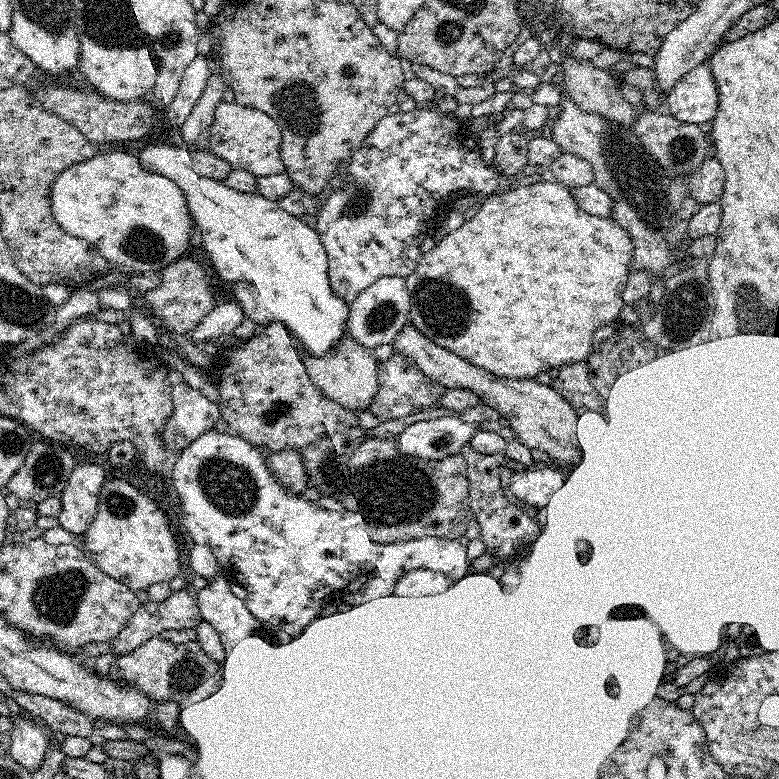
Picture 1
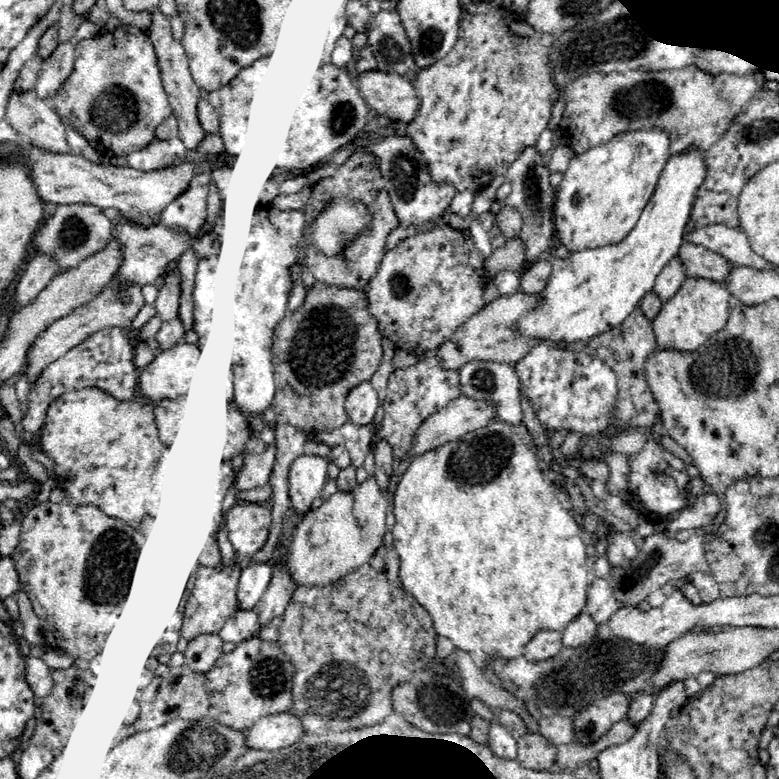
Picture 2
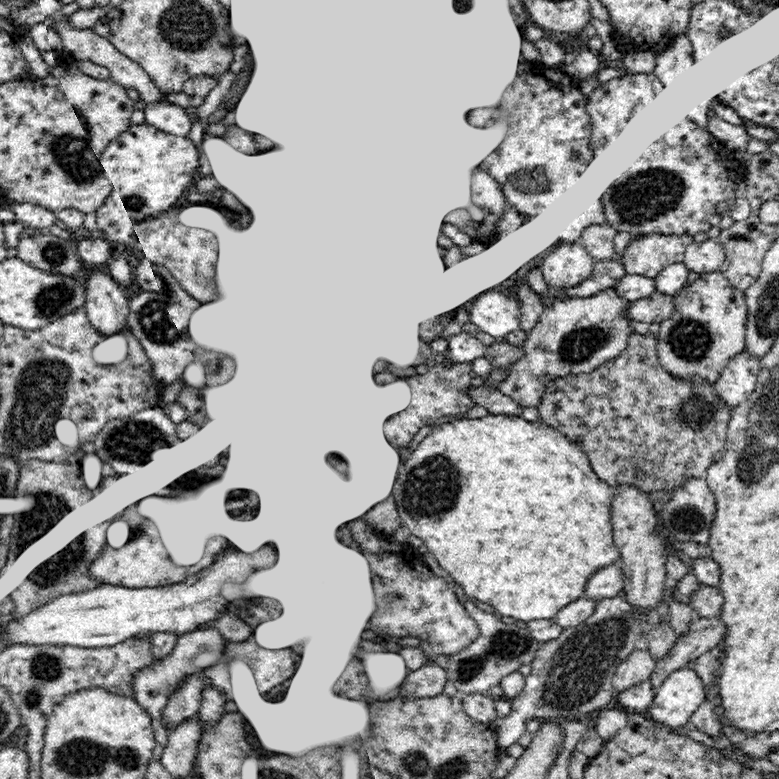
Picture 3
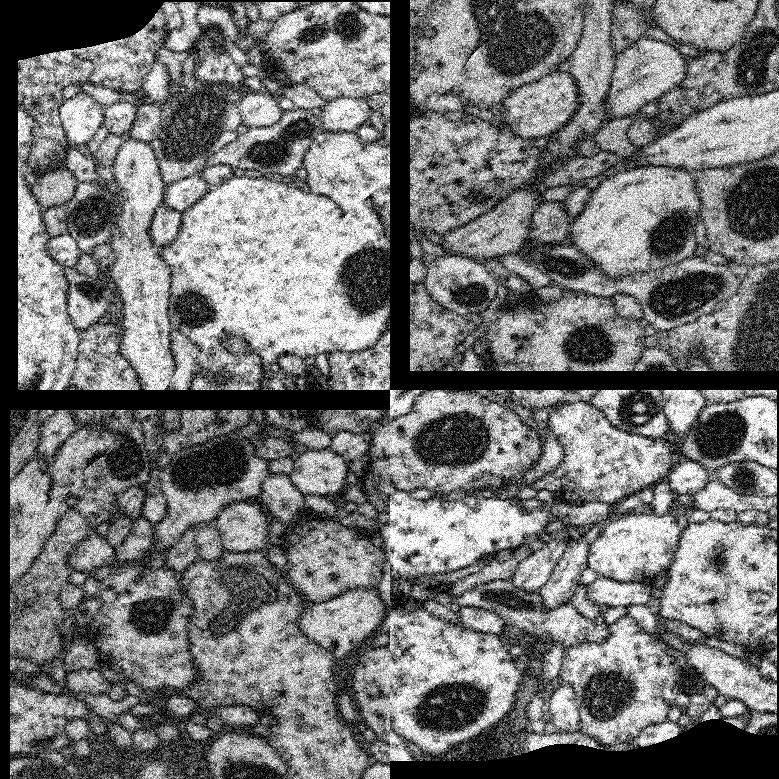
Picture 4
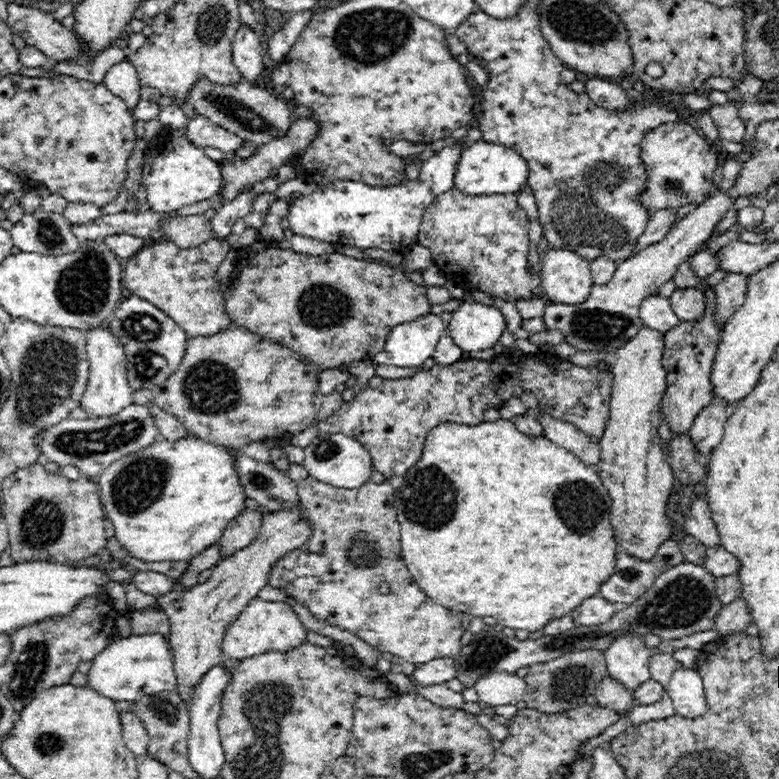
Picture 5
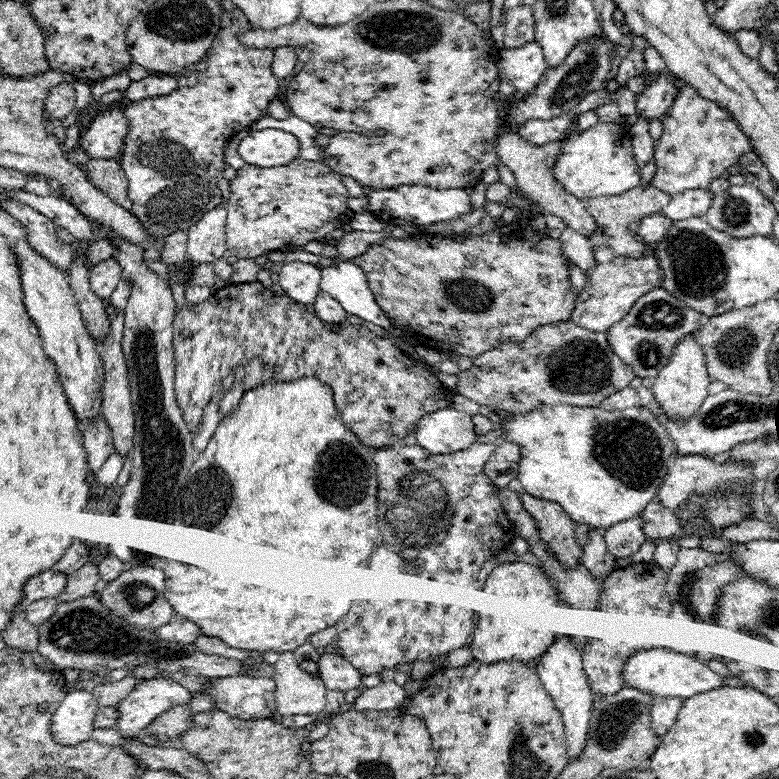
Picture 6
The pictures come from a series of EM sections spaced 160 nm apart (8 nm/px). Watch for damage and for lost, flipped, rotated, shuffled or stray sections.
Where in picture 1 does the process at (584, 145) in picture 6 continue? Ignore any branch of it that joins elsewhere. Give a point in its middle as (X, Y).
(131, 542)

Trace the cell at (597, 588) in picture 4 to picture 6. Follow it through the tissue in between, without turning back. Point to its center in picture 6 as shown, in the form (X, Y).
(538, 133)

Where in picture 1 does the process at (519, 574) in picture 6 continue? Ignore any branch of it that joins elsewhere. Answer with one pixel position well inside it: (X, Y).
(248, 138)

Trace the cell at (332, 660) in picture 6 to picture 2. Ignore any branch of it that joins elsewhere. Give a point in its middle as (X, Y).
(706, 506)

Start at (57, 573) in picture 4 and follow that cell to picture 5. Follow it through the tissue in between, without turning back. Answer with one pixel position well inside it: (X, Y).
(731, 292)

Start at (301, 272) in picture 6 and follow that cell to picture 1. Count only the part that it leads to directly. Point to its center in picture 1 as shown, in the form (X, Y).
(542, 487)

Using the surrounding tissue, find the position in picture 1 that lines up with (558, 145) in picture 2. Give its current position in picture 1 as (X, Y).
(93, 285)

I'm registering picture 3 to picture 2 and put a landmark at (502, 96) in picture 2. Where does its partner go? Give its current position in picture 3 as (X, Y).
(72, 394)

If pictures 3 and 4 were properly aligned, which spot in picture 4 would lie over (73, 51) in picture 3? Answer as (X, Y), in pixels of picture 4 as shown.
(719, 646)

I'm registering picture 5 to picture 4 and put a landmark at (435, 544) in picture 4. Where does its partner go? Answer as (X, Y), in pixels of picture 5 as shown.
(366, 204)

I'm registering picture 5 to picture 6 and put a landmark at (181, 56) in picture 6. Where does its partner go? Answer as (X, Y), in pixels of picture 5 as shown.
(593, 67)

